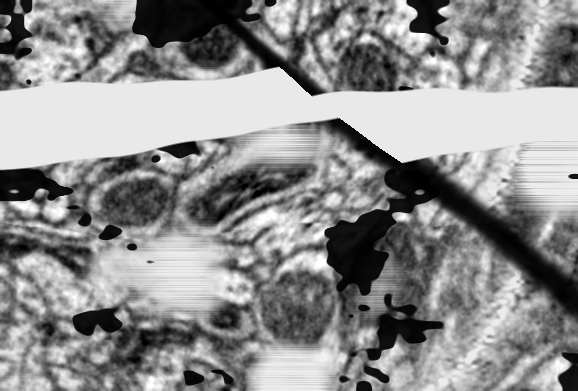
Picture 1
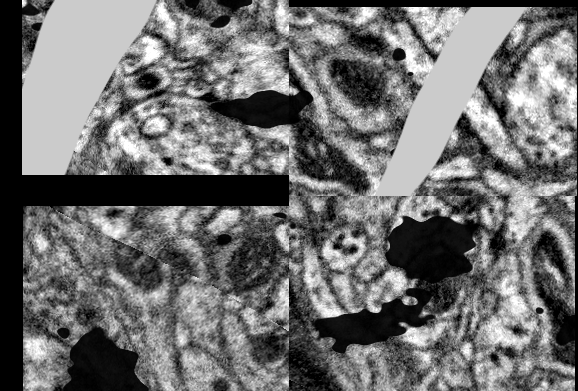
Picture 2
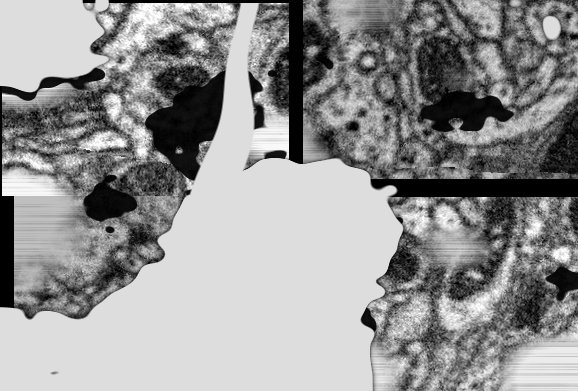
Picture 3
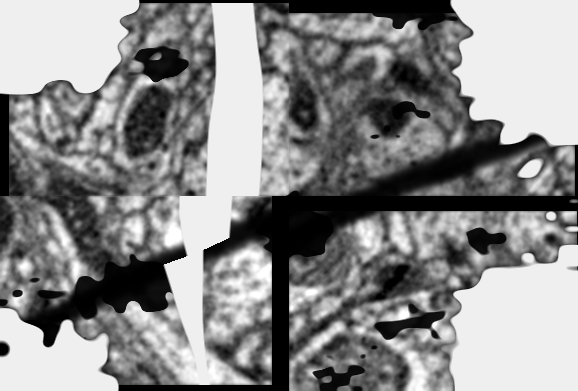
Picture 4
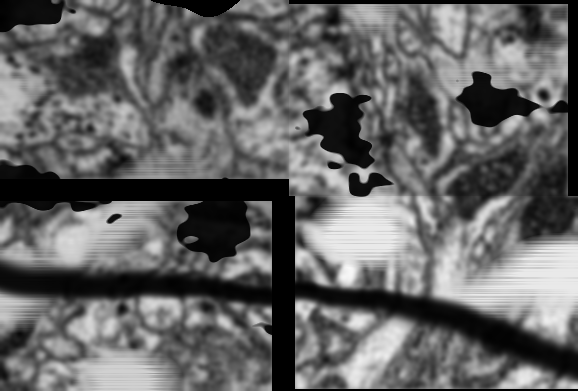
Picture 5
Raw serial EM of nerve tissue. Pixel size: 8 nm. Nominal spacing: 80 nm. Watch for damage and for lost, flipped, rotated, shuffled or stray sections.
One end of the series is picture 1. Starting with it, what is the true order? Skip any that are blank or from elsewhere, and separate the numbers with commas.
1, 2, 3, 4, 5

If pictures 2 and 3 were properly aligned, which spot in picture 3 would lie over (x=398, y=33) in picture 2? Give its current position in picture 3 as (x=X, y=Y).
(x=137, y=34)

